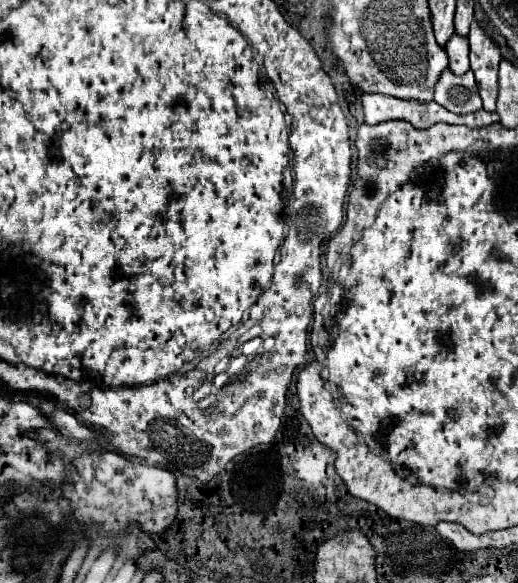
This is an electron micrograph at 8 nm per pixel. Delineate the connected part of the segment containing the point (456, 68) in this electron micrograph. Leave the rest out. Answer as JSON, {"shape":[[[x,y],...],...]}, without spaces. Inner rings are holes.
{"shape":[[[455,34],[453,38],[449,38],[445,50],[449,54],[449,68],[455,74],[465,74],[469,70],[469,40]]]}

